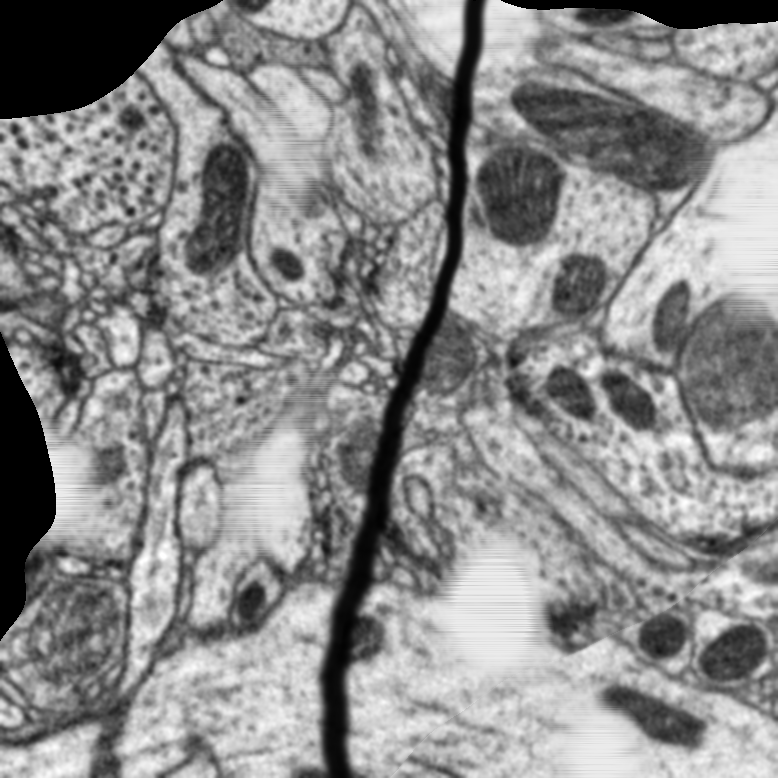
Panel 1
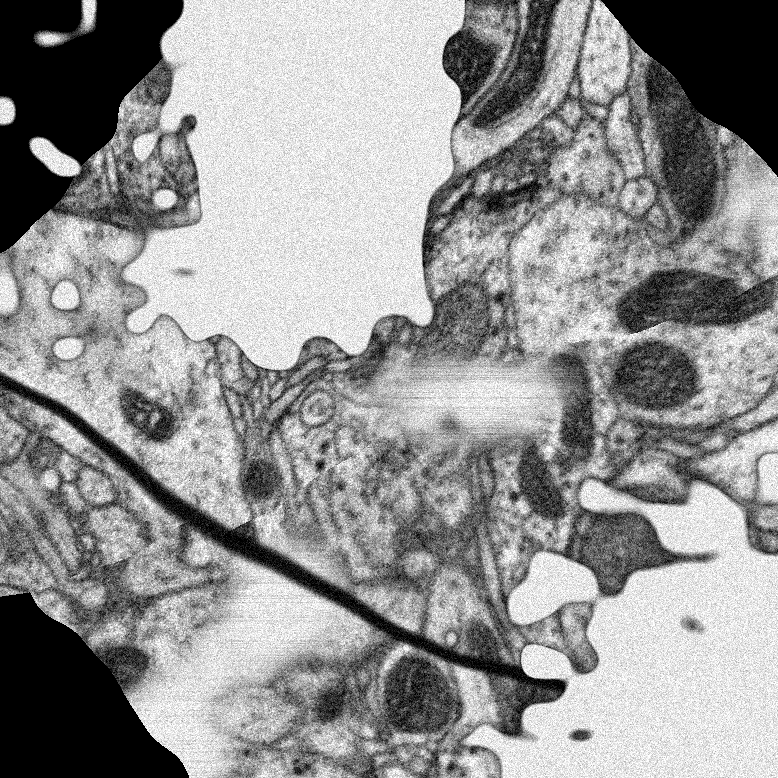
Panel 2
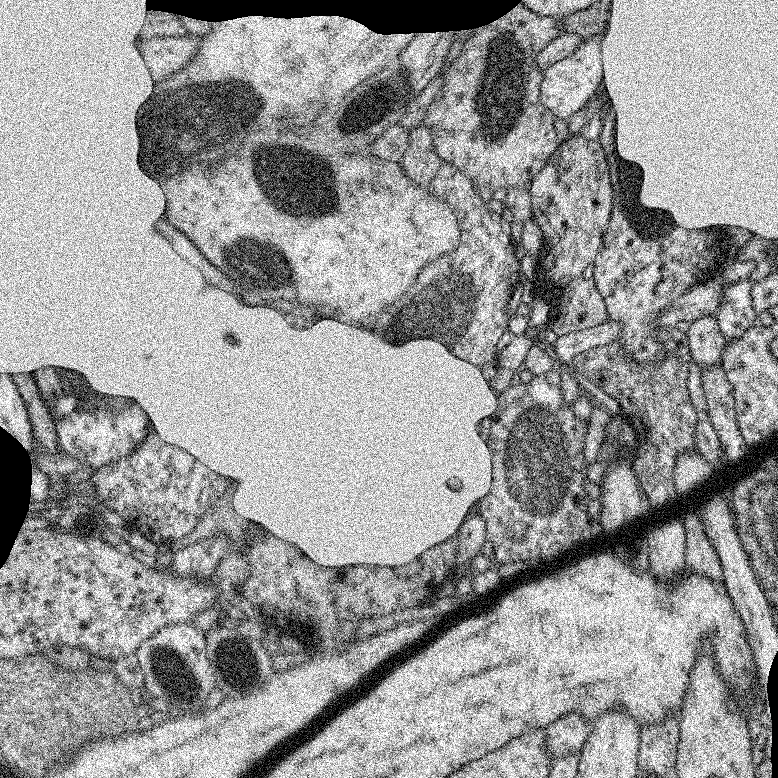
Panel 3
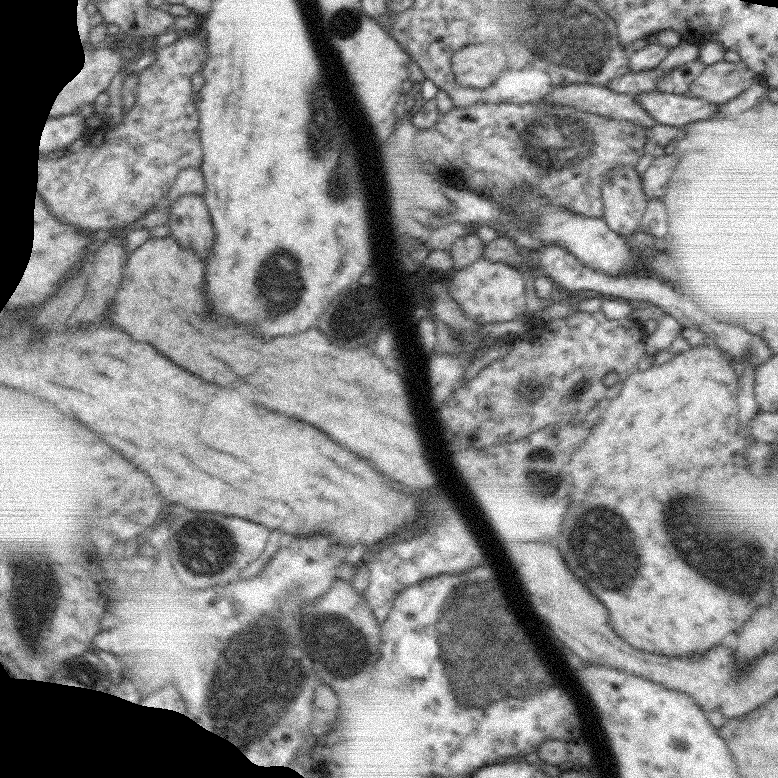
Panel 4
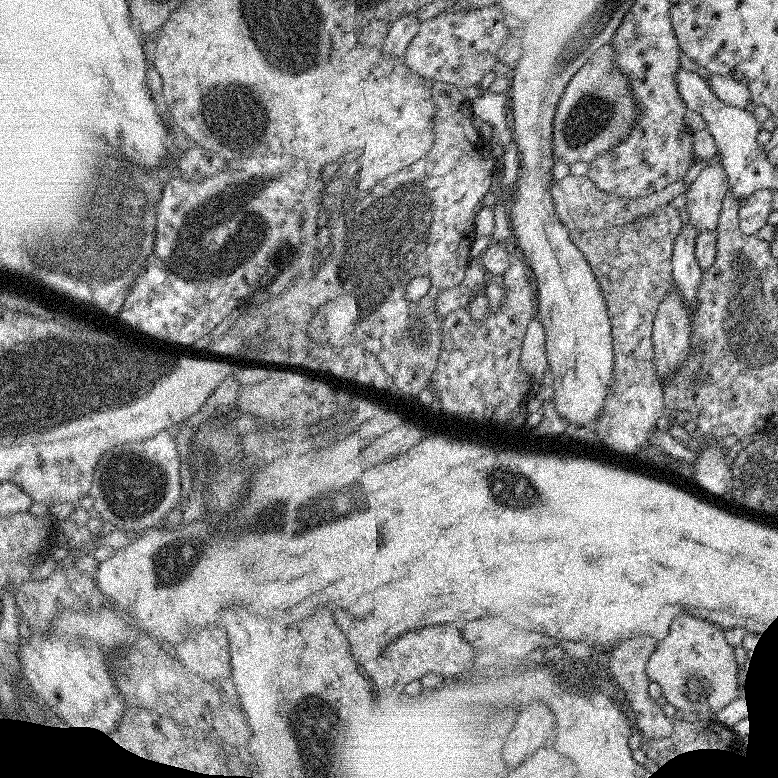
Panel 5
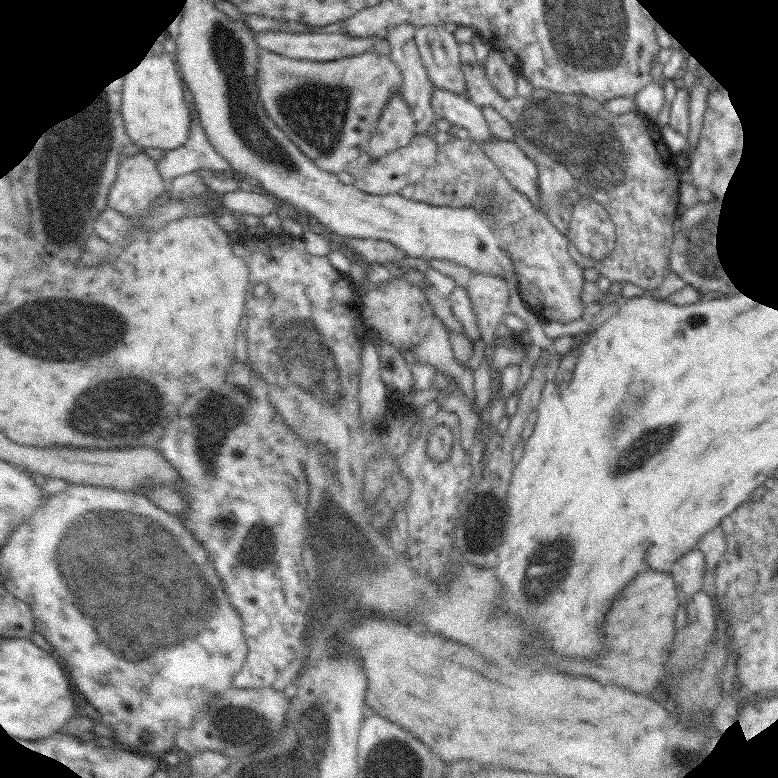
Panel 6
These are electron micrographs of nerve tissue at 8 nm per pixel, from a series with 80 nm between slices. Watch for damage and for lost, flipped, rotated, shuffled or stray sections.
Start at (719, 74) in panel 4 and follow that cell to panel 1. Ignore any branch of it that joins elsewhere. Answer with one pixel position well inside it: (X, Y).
(156, 366)

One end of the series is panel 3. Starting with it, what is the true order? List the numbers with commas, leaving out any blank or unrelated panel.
3, 1, 5, 2, 6, 4

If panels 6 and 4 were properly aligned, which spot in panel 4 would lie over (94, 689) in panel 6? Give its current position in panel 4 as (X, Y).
(449, 755)

